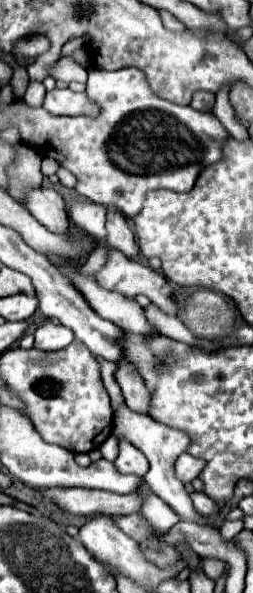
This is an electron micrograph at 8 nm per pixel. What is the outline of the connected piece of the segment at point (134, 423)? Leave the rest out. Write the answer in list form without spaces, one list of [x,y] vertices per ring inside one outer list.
[[[122,403],[120,409],[118,409],[116,415],[114,415],[112,435],[118,437],[118,439],[130,441],[136,449],[140,449],[140,451],[146,455],[146,459],[148,459],[148,463],[150,463],[150,471],[144,475],[144,479],[148,481],[150,489],[152,489],[158,497],[162,497],[178,515],[182,515],[182,517],[186,517],[186,519],[190,519],[190,521],[196,521],[196,523],[206,525],[206,519],[194,511],[194,507],[192,507],[192,503],[190,503],[190,495],[188,495],[188,491],[184,489],[184,483],[178,481],[178,479],[174,479],[174,459],[178,459],[178,455],[180,455],[182,451],[186,451],[186,447],[188,447],[188,443],[190,443],[188,435],[184,435],[184,433],[178,431],[178,429],[166,427],[166,425],[162,425],[162,423],[156,423],[154,419],[150,419],[150,415],[142,415],[142,413],[136,413],[136,411],[128,409],[126,403]]]

